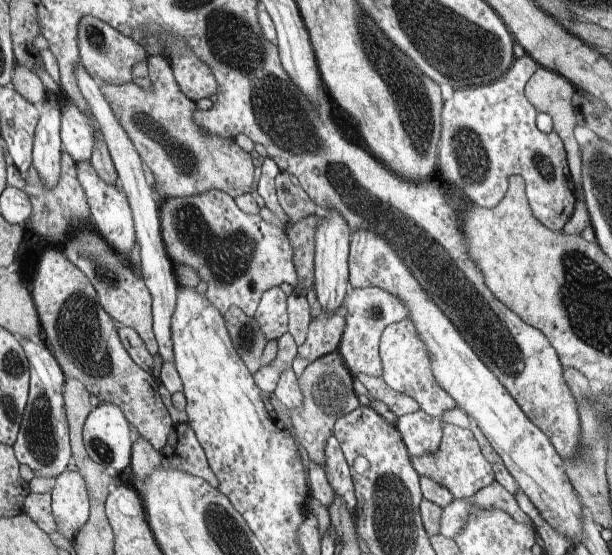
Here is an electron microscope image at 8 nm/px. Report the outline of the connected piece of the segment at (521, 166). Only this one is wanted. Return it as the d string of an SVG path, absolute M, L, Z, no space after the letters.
M520 52L500 79L455 89L452 98L443 102L441 136L437 142L436 176L444 180L447 188L460 189L468 202L487 209L497 207L505 198L510 182L522 177L532 214L546 228L558 232L563 230L574 212L577 192L562 139L554 131L544 133L538 129L538 112L525 95L527 80L530 80L539 66L532 57Z

